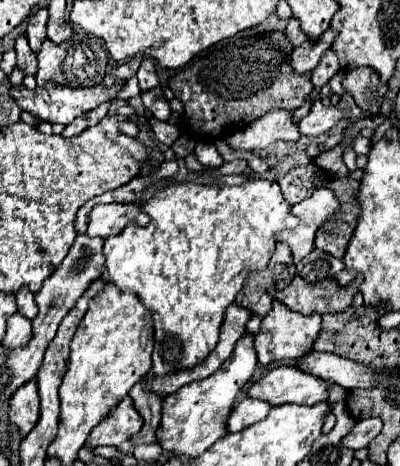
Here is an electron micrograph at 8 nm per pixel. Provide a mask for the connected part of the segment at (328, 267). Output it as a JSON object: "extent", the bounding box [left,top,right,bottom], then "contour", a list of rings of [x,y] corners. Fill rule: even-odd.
{"extent":[273,249,359,315],"contour":[[[313,249],[307,257],[303,257],[303,261],[297,263],[297,273],[295,273],[295,279],[291,281],[291,285],[285,287],[283,291],[275,291],[273,299],[285,303],[291,311],[297,311],[297,313],[303,313],[303,315],[311,315],[311,313],[319,313],[319,315],[331,313],[331,315],[335,315],[335,313],[341,313],[347,307],[351,307],[353,297],[359,291],[355,285],[341,287],[337,283],[335,275],[343,269],[345,269],[345,263],[341,259],[335,259],[329,253]]]}

